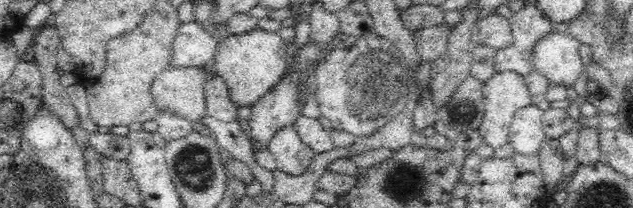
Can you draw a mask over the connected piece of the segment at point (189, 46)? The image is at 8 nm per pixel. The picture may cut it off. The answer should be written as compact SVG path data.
M195 19L176 29L170 53L172 67L201 67L213 63L219 43Z

